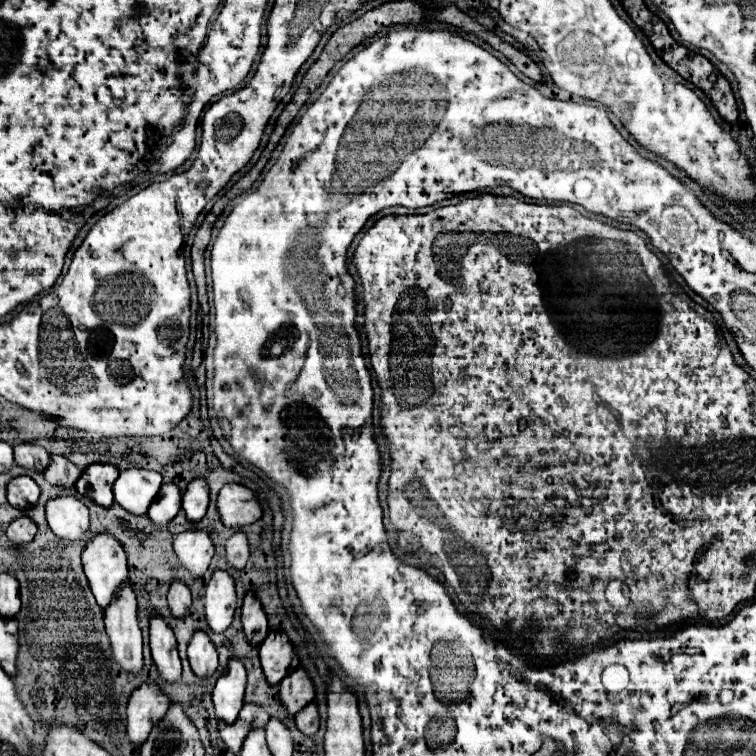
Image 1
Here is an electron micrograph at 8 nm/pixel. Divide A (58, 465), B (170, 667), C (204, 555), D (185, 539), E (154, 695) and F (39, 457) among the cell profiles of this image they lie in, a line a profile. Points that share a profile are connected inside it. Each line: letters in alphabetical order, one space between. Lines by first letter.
A
B
C D
E
F

